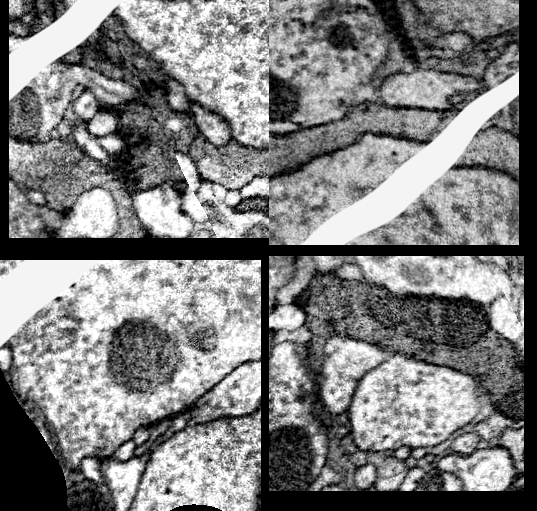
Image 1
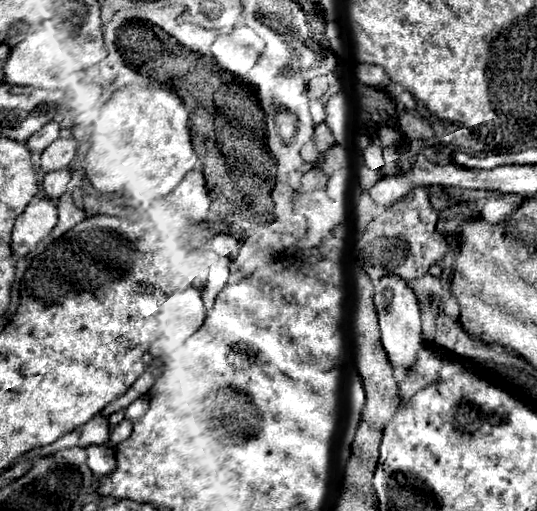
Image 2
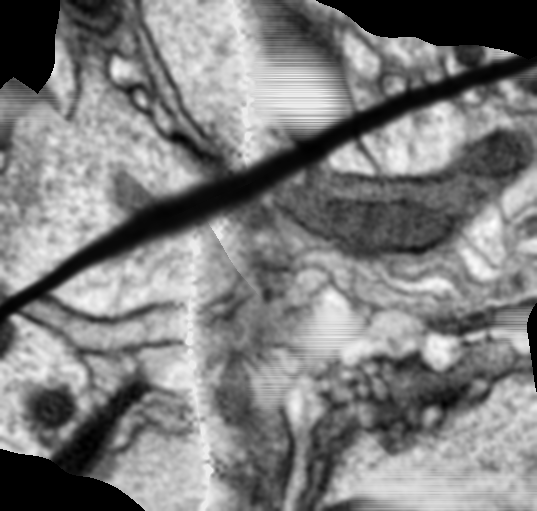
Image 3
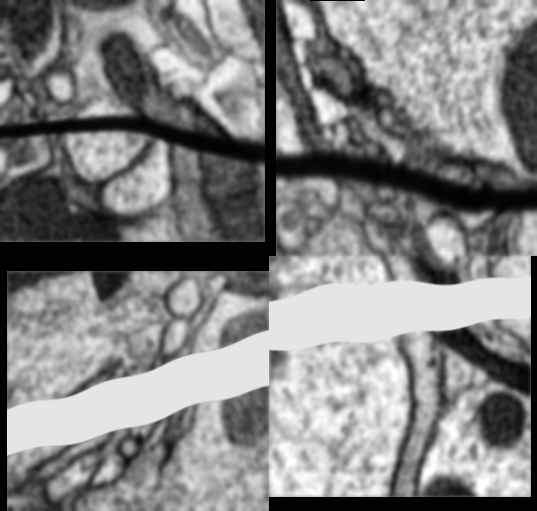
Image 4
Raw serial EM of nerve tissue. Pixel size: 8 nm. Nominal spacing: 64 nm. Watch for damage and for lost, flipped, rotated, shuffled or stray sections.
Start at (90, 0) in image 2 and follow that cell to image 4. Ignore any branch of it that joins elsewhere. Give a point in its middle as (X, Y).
(30, 23)

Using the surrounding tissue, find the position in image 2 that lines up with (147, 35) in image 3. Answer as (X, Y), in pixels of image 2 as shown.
(63, 436)

